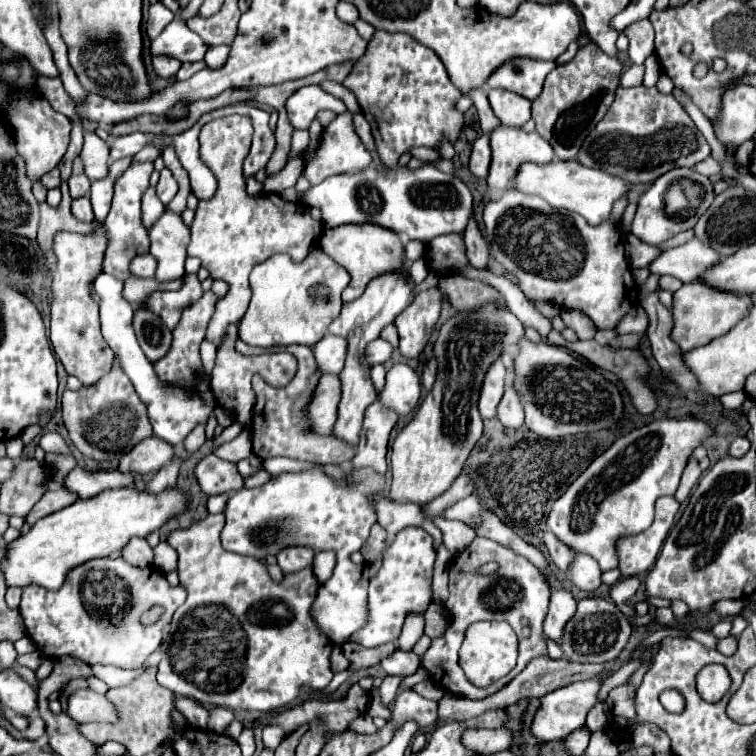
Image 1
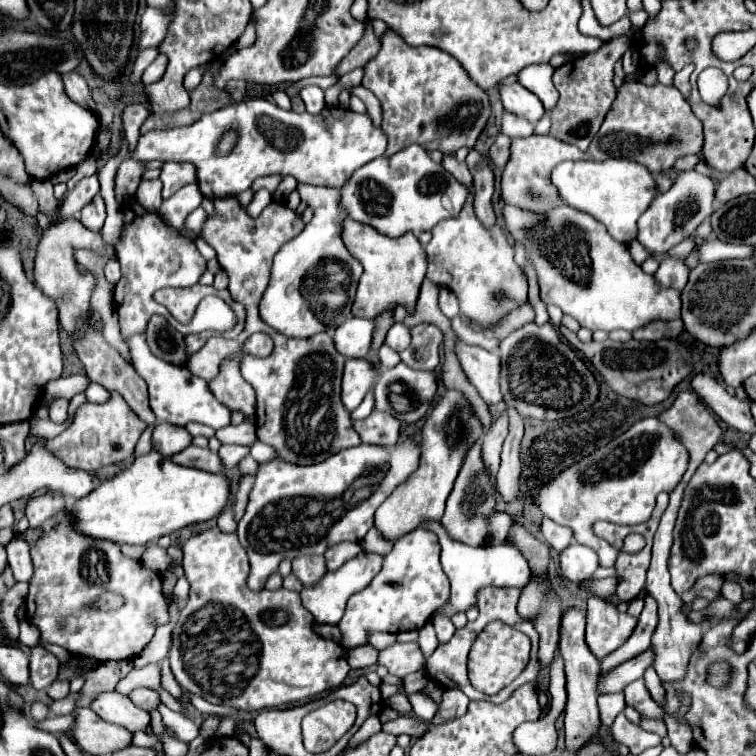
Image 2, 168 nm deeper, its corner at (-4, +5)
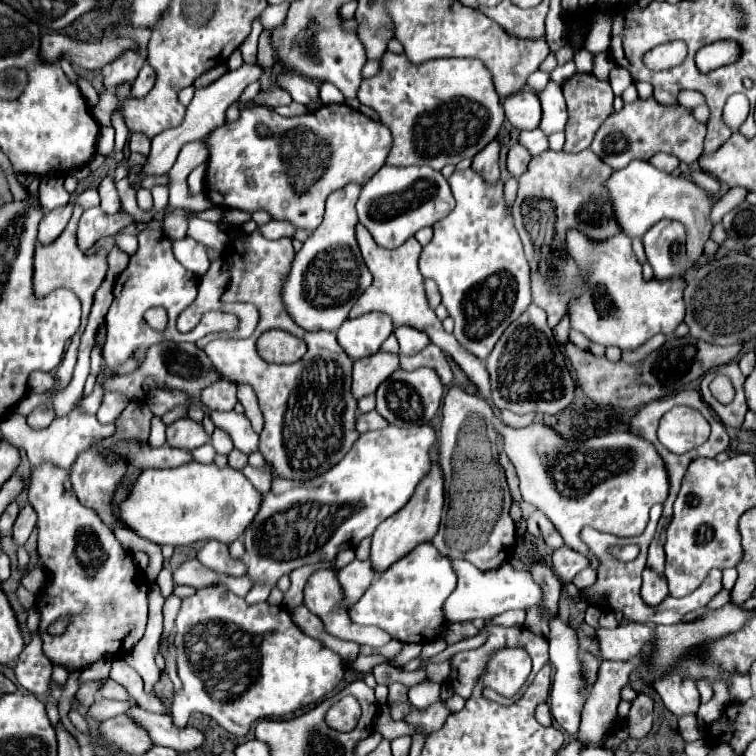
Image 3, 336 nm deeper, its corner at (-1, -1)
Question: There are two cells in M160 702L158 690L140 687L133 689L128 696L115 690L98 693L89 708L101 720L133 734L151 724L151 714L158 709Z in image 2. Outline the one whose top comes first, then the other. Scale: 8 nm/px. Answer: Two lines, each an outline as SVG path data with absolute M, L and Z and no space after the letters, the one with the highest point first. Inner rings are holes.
M140 687L133 689L128 694L132 703L135 703L136 707L143 709L145 712L152 714L160 706L160 693L156 689L149 689L149 687Z
M115 690L98 693L89 708L101 720L118 725L131 734L143 731L151 724L151 714L136 707L127 695Z

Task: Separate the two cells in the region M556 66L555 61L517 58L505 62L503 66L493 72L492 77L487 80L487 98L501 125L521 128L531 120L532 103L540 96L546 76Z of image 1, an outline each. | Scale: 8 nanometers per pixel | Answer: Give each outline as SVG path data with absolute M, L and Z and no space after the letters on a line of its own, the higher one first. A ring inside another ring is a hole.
M512 59L493 72L487 80L486 88L510 90L534 101L543 90L546 76L556 66L555 61Z
M486 88L492 111L503 126L521 128L532 117L533 101L505 89Z

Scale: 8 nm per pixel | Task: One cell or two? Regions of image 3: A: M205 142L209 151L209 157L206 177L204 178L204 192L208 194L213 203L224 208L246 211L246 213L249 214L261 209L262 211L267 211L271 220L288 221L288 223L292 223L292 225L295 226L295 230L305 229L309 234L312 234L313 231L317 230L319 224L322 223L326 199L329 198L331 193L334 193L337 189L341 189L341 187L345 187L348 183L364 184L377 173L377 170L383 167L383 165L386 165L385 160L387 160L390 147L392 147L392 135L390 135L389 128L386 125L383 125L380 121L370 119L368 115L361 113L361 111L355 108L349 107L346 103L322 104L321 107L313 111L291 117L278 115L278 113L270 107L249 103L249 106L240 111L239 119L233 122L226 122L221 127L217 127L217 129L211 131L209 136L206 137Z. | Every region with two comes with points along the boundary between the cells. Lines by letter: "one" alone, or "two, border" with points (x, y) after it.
A: one

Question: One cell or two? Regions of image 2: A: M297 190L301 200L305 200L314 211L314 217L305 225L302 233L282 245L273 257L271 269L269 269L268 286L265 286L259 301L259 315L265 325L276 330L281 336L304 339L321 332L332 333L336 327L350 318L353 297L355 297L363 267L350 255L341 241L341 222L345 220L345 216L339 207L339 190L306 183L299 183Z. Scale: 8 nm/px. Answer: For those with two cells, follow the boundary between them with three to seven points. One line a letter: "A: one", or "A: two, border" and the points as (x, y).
A: one

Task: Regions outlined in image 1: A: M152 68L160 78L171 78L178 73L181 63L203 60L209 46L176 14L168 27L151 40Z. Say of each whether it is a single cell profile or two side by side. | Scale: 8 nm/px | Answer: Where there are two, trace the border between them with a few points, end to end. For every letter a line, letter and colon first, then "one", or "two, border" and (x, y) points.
A: two, border (153, 56), (167, 55), (181, 62)

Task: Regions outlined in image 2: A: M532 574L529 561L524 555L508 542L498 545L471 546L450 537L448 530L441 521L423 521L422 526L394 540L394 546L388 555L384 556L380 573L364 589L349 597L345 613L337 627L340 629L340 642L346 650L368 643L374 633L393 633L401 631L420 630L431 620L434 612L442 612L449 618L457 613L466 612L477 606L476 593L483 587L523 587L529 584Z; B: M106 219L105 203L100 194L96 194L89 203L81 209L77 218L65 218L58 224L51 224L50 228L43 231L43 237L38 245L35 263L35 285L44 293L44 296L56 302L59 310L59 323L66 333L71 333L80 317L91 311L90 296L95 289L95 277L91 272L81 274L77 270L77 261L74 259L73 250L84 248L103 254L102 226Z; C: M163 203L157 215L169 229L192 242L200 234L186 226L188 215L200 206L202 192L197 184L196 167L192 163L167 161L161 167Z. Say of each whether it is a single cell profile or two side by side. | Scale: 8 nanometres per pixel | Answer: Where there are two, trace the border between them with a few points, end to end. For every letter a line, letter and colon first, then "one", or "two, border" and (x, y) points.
A: two, border (422, 527), (428, 528), (437, 537), (442, 571), (450, 585), (449, 597), (439, 610)
B: two, border (78, 217), (86, 227), (100, 232)
C: two, border (196, 182), (185, 184), (163, 200)

